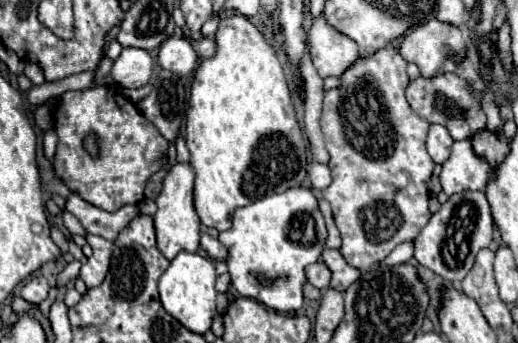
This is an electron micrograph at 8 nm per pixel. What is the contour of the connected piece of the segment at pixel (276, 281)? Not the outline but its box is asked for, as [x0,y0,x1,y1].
[218,188,326,312]

